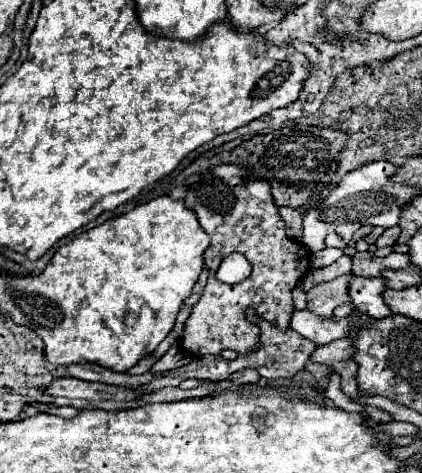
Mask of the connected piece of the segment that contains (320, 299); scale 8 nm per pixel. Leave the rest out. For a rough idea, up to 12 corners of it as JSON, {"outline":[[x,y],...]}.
{"outline":[[351,274],[313,286],[307,310],[331,318],[333,310],[351,302]]}

